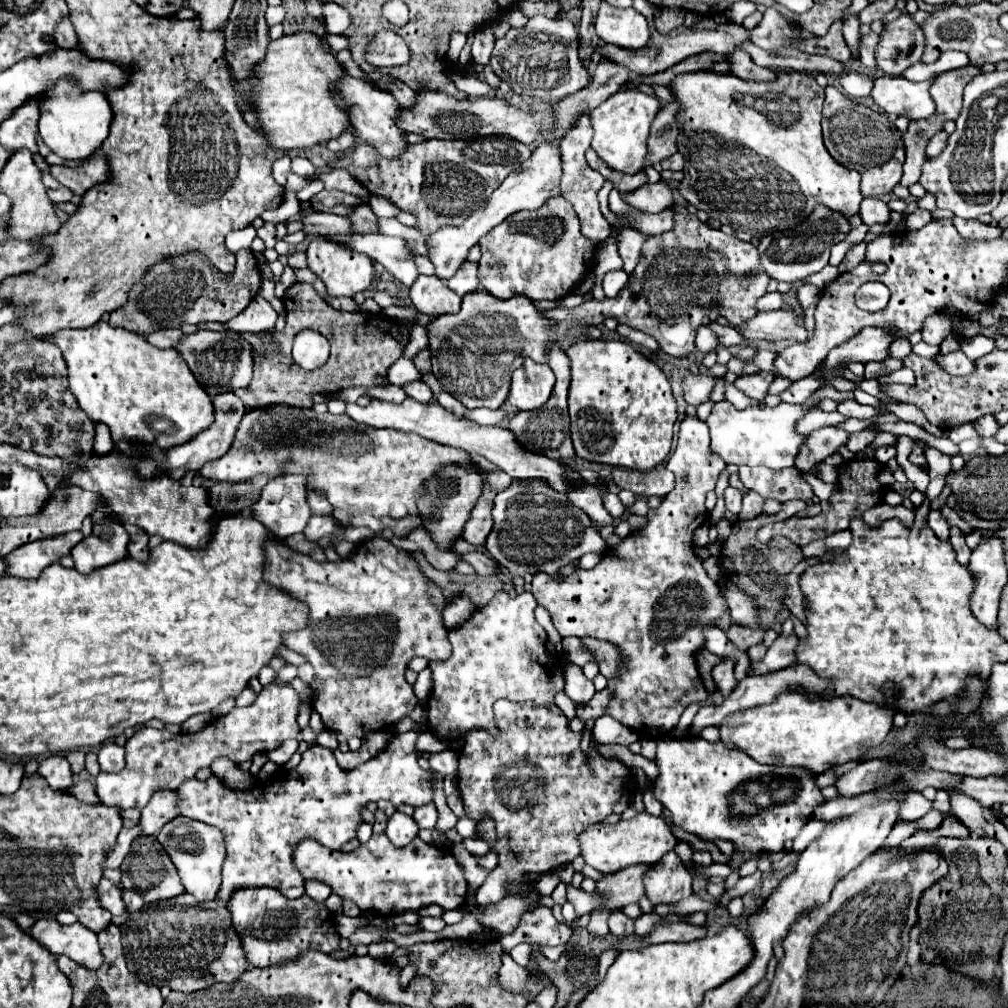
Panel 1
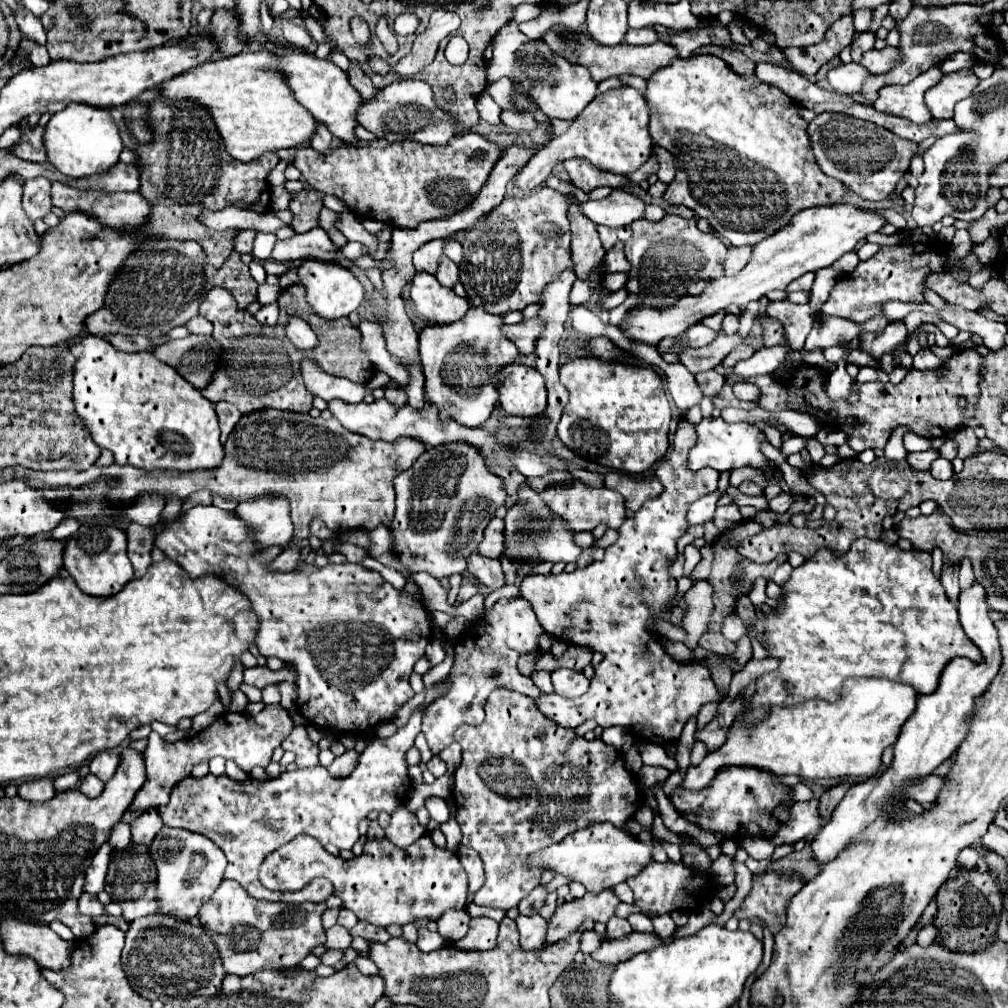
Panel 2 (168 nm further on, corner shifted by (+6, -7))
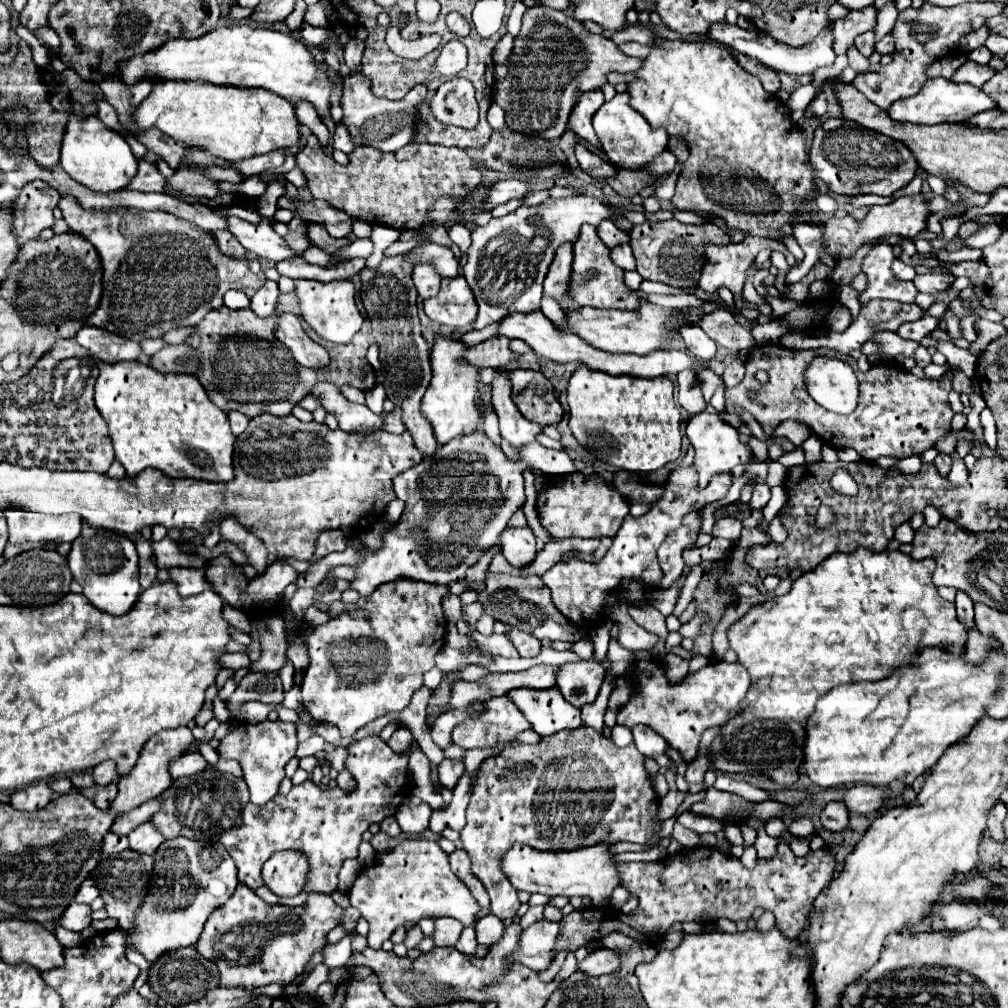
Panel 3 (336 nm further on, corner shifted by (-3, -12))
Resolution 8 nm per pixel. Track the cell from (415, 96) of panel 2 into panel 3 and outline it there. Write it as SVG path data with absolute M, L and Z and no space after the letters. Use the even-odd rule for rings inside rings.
M348 74L344 78L344 94L340 100L340 106L344 110L342 124L348 128L352 142L358 146L372 146L382 152L396 152L404 144L412 140L412 126L414 126L414 108L426 98L426 86L420 84L412 88L406 98L398 102L390 102L386 98L378 98L370 90L370 80L364 74Z

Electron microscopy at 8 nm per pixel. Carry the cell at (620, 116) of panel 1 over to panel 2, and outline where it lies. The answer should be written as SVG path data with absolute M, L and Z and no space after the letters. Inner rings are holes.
M633 87L611 89L607 93L597 95L581 111L581 115L571 121L571 127L563 135L551 139L543 149L535 153L535 157L515 175L515 185L523 193L531 193L537 185L549 179L555 163L561 163L573 157L585 157L603 171L611 171L619 175L633 173L651 155L653 139L649 135L649 113L651 111L645 97L637 93Z

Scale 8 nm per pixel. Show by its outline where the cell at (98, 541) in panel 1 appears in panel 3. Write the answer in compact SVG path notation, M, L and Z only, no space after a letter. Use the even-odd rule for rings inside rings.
M110 530L94 532L92 536L80 534L76 542L72 542L72 552L68 556L68 566L72 570L74 580L84 588L84 596L92 606L112 616L122 616L136 604L140 596L138 582L138 554L134 542L120 534L112 534Z

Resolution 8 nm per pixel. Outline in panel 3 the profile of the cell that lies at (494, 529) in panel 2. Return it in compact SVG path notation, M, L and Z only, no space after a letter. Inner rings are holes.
M506 528L502 534L502 554L504 558L516 566L528 566L536 558L536 538L530 528Z

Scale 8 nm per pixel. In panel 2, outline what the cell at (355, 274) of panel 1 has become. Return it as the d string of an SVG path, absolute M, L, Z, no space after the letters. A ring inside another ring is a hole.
M317 259L303 261L297 269L297 275L301 279L301 285L305 285L307 289L309 305L313 307L315 313L319 313L319 317L325 317L327 321L347 317L363 301L363 295L365 295L363 285L349 269L345 269L339 263L327 263L327 261L317 261Z

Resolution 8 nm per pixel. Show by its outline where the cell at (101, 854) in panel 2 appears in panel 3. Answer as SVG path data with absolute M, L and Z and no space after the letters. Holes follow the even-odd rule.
M86 878L86 882L80 884L80 888L78 888L74 900L76 900L78 904L90 904L98 894L100 894L100 892L98 892L94 880L92 880L92 878Z

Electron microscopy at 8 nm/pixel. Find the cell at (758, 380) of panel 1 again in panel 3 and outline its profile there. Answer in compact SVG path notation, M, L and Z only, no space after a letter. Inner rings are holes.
M778 344L754 346L746 360L746 376L726 394L726 410L740 414L740 410L748 410L760 422L764 434L772 438L778 424L788 418L796 418L806 422L814 434L832 448L854 448L866 460L878 460L880 456L890 456L896 460L922 454L932 448L936 440L950 432L950 406L948 392L952 388L950 378L942 376L938 380L920 380L914 374L906 372L898 364L878 362L868 372L858 372L860 378L860 400L858 408L848 414L832 414L818 406L808 392L804 390L804 366L808 366L808 350L786 350ZM764 368L770 374L768 384L760 384L754 380L754 372ZM756 390L758 398L750 400L748 392Z

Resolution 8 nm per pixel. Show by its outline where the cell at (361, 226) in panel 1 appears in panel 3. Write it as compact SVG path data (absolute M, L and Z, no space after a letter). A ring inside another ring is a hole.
M308 224L308 242L314 244L314 246L318 246L320 250L332 254L332 252L336 252L340 246L348 244L350 240L346 240L346 238L332 238L332 236L324 230L324 226Z

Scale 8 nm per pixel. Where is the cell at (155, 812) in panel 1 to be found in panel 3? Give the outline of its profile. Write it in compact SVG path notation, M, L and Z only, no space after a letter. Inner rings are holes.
M150 822L142 824L140 828L132 830L128 834L128 844L130 844L130 850L138 852L138 854L154 854L156 848L164 842L162 834L154 830L154 826Z

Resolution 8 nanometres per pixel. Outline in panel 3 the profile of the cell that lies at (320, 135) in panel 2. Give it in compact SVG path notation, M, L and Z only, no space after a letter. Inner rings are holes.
M296 100L294 102L294 110L296 110L296 118L302 126L310 128L312 134L318 136L320 144L326 146L328 144L328 128L324 126L324 122L320 120L320 116L316 114L314 106L308 100Z

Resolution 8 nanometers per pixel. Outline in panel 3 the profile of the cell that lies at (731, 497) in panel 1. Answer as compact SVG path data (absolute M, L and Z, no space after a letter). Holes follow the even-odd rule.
M720 518L720 520L714 524L712 536L728 538L728 540L736 540L736 538L740 538L742 528L744 528L742 522L736 520L736 518Z

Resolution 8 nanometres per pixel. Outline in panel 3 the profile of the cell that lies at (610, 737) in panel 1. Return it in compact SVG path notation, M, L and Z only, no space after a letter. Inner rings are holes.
M616 724L612 728L612 740L616 746L628 746L628 744L632 744L632 732L626 726Z

